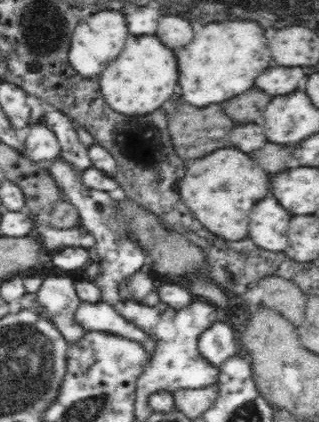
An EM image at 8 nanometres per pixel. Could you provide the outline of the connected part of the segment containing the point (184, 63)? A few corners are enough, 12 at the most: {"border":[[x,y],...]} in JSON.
{"border":[[211,22],[173,50],[193,106],[253,88],[271,66],[255,22]]}

